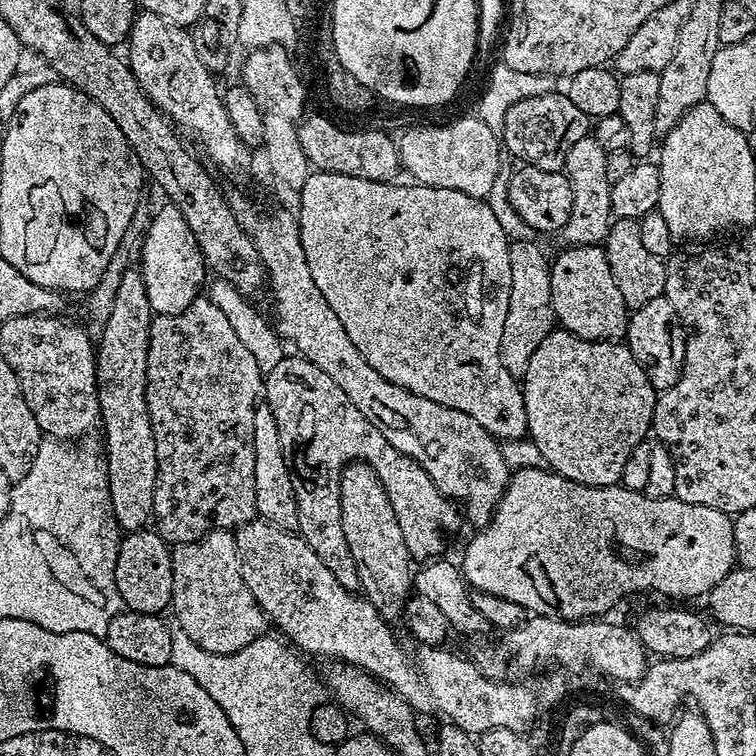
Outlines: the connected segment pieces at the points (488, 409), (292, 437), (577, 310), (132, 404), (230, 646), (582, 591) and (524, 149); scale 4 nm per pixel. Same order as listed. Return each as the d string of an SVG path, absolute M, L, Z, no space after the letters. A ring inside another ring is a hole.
M313 171L298 189L300 196L300 238L302 250L306 252L306 262L310 264L310 278L314 278L314 286L322 290L322 298L338 314L338 322L350 334L350 342L358 346L358 354L382 374L394 386L402 386L422 398L430 398L430 402L438 402L442 406L450 406L462 414L470 414L497 441L518 440L528 436L528 419L524 405L524 389L517 377L502 366L500 347L502 346L502 326L506 326L506 310L510 306L510 243L506 233L494 216L487 199L470 198L470 194L462 194L458 190L431 188L425 184L407 182L374 182L362 178L350 178L346 174Z
M288 354L282 362L278 362L278 366L274 366L274 370L267 372L262 384L262 396L274 414L274 422L278 422L278 438L282 442L282 454L290 470L290 482L294 486L298 506L298 535L308 543L310 550L314 550L314 554L318 554L322 566L338 578L338 586L344 586L353 593L360 586L354 558L350 558L350 546L346 546L346 534L342 534L340 471L350 464L365 464L380 480L390 498L390 506L394 506L398 527L402 529L402 538L406 538L406 550L413 561L424 562L443 553L440 551L444 548L444 532L452 532L462 524L461 509L440 493L422 466L386 442L386 434L382 434L382 430L378 430L378 426L374 426L374 422L370 422L362 410L350 402L350 398L346 398L342 386L338 386L330 374L322 374L318 366L299 354Z
M574 244L563 249L551 261L550 298L554 306L556 324L563 331L583 340L620 342L628 334L630 310L622 302L622 293L610 274L610 262L599 244Z
M126 270L120 272L120 281L116 287L116 293L114 294L114 300L108 310L108 315L103 317L102 324L104 329L100 332L100 340L98 336L98 343L95 345L94 351L96 354L96 393L98 394L98 402L100 403L100 418L99 423L104 424L104 452L106 457L106 467L108 469L108 489L110 490L110 502L114 506L114 518L118 522L118 526L125 533L138 532L149 527L152 520L152 507L154 506L154 486L156 485L156 475L158 474L158 458L156 457L156 451L154 450L154 432L150 426L150 414L148 413L148 407L146 406L146 354L148 353L148 327L153 318L153 310L150 306L150 302L146 298L146 290L144 283L140 278L139 271L132 270L132 272L126 272Z
M213 530L207 532L200 540L189 544L178 544L172 548L172 602L170 612L173 612L174 623L184 631L186 638L202 650L214 654L234 654L242 650L242 646L250 646L256 637L265 631L266 617L262 609L256 605L256 600L250 594L246 582L240 576L240 560L236 556L236 538L231 531Z
M547 467L518 469L508 477L508 485L504 487L502 498L494 510L490 523L483 525L480 532L464 548L464 564L462 571L468 581L469 589L486 594L494 594L498 598L510 598L518 606L529 613L538 616L559 616L561 620L586 620L600 618L608 612L623 596L631 592L657 592L660 596L700 596L707 597L708 591L726 574L732 571L736 564L736 547L734 546L734 520L731 515L722 510L714 510L710 506L691 504L677 500L675 496L666 498L650 498L642 492L635 492L620 484L612 484L608 488L586 486L574 482L570 478L558 475Z
M563 91L544 92L541 96L522 98L506 110L502 129L502 144L510 155L520 164L538 166L538 170L559 172L566 162L566 154L574 142L589 135L590 117L582 114L574 102Z

